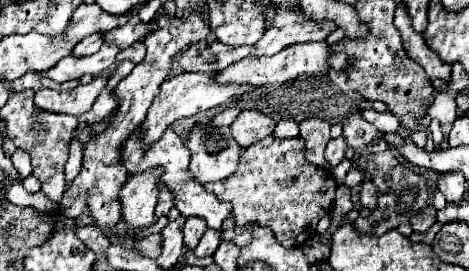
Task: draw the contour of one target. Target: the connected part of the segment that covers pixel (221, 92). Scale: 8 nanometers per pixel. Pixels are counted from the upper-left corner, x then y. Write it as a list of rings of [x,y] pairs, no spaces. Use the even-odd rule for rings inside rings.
[[[182,72],[182,74],[166,80],[160,86],[160,94],[156,96],[156,102],[152,102],[152,106],[150,106],[148,114],[146,114],[146,120],[140,124],[144,146],[152,146],[152,142],[158,142],[160,136],[164,134],[164,130],[170,124],[174,124],[176,120],[180,120],[180,118],[194,116],[194,114],[204,112],[208,108],[226,104],[228,100],[232,100],[236,96],[254,92],[252,86],[238,86],[238,84],[224,84],[224,86],[220,86],[220,84],[216,84],[212,80],[212,76],[214,74],[204,74],[204,72]]]

